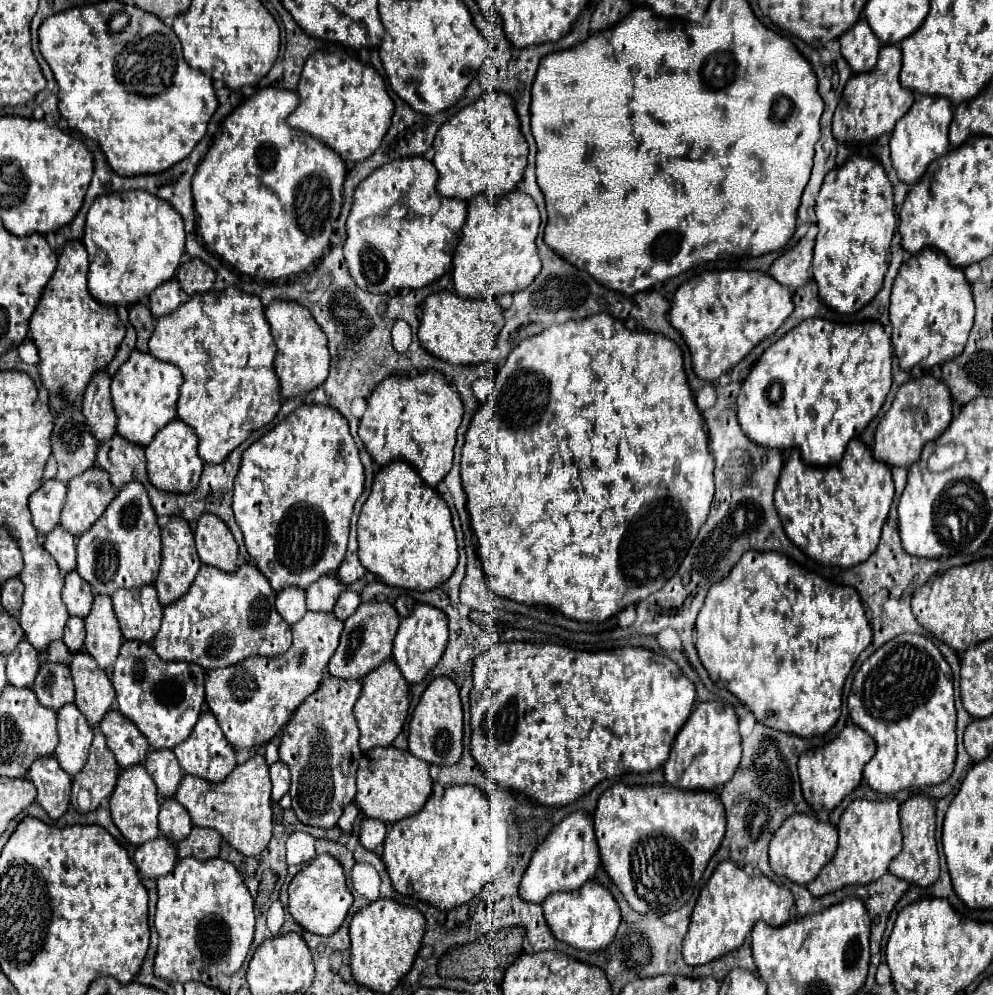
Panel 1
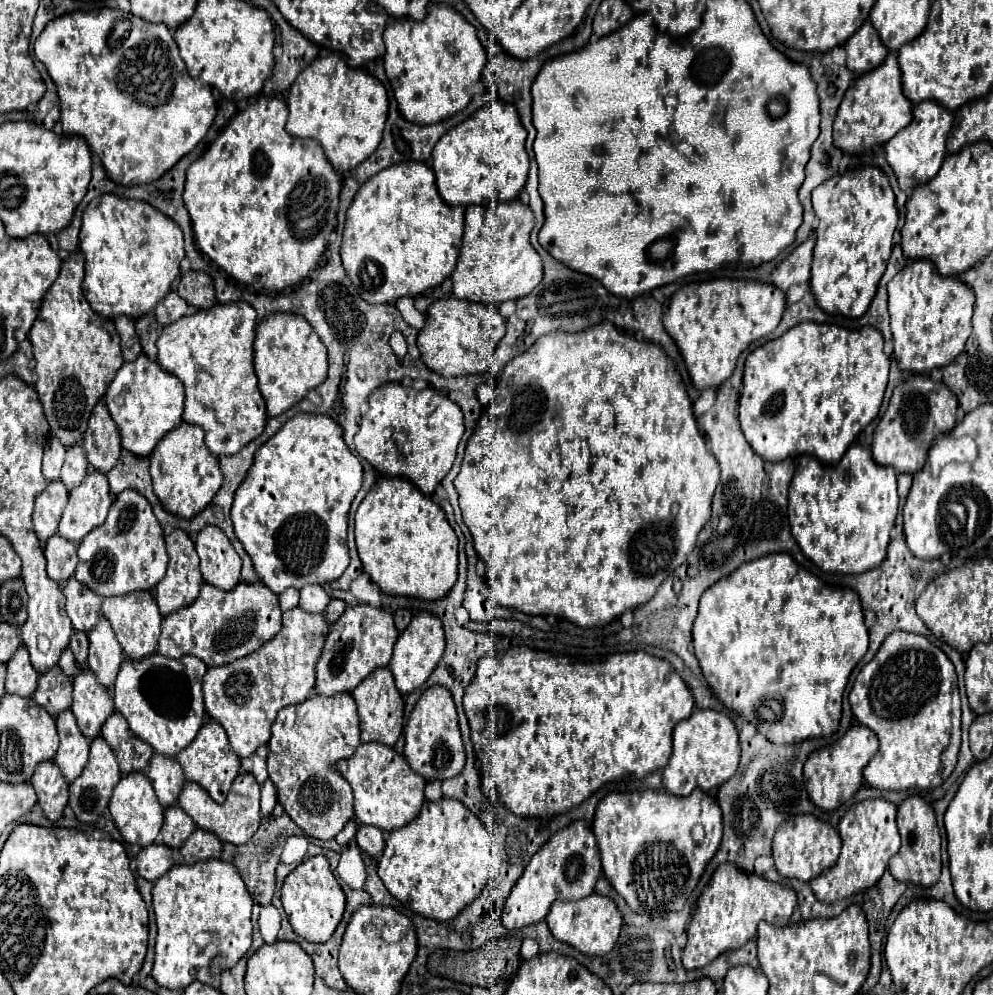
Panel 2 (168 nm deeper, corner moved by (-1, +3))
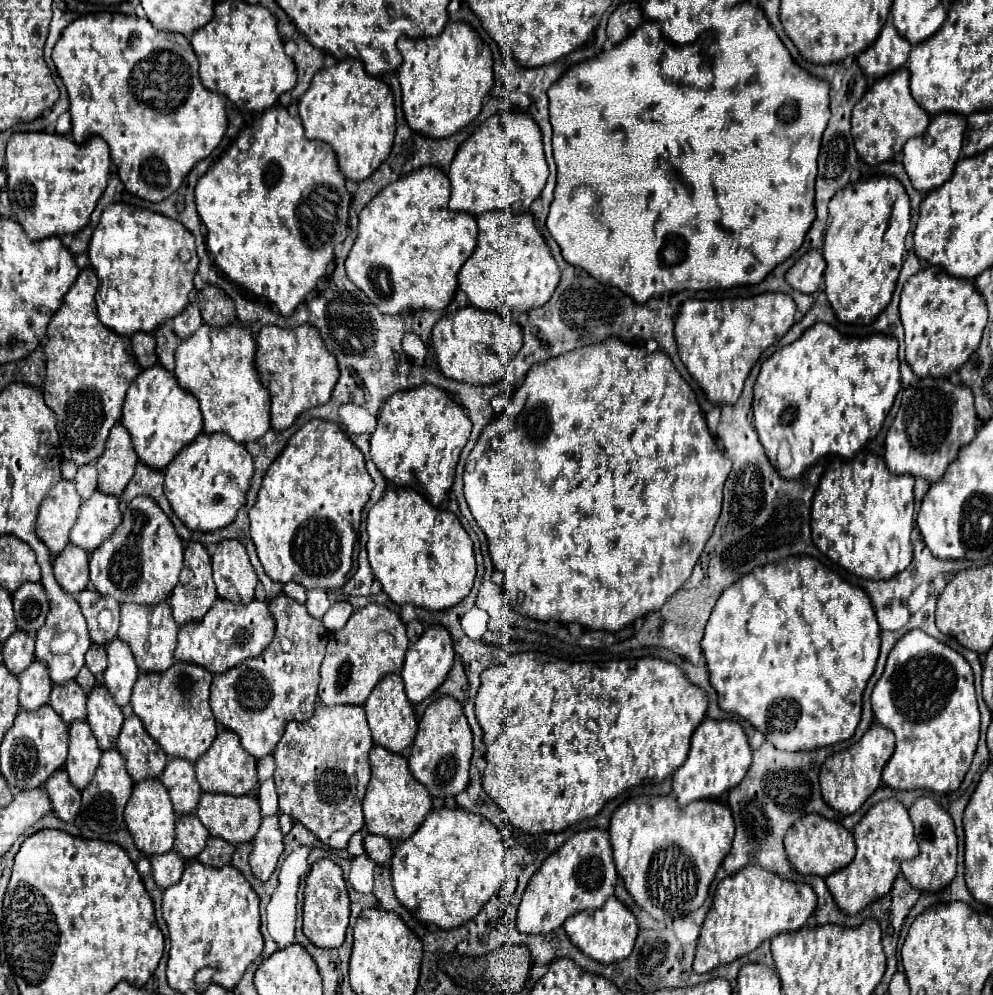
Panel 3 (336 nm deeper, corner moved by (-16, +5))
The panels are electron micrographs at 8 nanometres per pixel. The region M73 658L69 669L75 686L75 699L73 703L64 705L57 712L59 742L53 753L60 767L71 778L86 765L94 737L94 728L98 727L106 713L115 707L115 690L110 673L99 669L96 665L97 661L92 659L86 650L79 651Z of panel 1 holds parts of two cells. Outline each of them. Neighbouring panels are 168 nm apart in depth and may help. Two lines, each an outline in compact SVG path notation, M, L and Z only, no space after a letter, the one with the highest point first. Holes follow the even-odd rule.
M86 650L76 653L69 669L75 686L74 705L90 725L96 728L106 713L115 707L115 690L110 673L99 669Z
M73 702L57 712L57 730L59 742L53 755L60 767L73 778L86 765L94 729Z

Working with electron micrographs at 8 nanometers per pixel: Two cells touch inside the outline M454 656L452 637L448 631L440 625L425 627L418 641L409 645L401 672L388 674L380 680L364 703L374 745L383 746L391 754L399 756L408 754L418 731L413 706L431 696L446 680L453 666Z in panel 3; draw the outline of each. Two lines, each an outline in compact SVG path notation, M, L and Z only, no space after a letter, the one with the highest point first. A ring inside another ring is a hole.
M440 625L425 627L418 641L409 645L404 665L399 673L404 684L406 697L413 706L431 696L446 680L447 674L453 666L454 656L452 637Z
M400 673L388 674L380 680L368 696L364 708L374 745L383 746L391 754L406 756L416 738L418 722L414 715L415 709L406 697Z

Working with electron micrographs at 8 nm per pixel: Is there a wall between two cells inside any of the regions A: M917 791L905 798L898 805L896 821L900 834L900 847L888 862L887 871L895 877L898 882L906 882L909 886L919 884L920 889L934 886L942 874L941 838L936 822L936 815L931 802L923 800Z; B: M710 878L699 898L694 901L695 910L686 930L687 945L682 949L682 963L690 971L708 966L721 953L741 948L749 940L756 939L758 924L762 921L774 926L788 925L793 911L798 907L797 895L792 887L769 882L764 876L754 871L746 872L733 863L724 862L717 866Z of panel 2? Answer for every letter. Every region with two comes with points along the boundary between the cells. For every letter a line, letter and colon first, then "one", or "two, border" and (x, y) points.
A: one
B: one

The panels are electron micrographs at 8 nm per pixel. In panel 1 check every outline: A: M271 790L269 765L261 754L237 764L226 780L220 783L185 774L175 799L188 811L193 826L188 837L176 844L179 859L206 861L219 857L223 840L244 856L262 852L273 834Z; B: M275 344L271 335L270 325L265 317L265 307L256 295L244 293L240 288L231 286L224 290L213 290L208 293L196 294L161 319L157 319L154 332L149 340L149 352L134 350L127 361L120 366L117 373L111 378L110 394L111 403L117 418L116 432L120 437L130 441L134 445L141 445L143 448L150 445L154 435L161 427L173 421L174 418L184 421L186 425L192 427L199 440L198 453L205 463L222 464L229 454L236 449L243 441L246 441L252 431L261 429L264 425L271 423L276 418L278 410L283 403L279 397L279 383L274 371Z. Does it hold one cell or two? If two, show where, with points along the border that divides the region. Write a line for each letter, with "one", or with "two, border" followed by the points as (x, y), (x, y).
A: two, border (193, 826), (213, 828), (223, 839)
B: two, border (149, 351), (160, 360), (173, 364), (181, 372), (182, 381), (176, 402), (177, 417)

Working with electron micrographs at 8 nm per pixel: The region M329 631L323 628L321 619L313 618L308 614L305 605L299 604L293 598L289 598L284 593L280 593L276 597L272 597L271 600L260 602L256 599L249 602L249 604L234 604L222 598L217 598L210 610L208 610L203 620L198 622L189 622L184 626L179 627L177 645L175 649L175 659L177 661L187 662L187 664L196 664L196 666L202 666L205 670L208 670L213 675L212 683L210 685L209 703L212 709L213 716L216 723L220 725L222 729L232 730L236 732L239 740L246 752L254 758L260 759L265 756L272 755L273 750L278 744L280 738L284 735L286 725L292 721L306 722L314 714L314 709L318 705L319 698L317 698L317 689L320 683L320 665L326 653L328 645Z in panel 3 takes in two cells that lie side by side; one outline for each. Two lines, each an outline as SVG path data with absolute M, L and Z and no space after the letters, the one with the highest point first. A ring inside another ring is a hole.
M280 593L267 600L267 603L275 623L272 642L266 645L266 649L259 656L248 658L222 674L213 675L209 696L216 723L222 729L236 732L244 750L257 759L272 755L276 744L284 735L286 725L292 721L306 722L314 714L319 701L317 689L320 683L320 665L326 653L329 636L329 631L323 628L321 619L310 616L305 605L299 604L286 594Z
M218 597L203 620L179 627L175 659L202 666L212 675L222 674L248 658L259 656L272 642L274 631L267 601L254 599L240 605Z

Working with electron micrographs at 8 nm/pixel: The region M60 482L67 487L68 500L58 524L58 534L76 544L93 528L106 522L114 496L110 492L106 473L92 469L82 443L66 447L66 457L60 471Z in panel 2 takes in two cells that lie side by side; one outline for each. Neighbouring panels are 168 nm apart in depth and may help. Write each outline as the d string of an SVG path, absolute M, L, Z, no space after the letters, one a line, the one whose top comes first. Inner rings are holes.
M75 443L66 447L66 457L60 471L60 482L67 487L67 491L79 486L90 469L89 461L82 443Z
M88 469L83 482L68 491L58 534L70 542L80 543L93 528L106 522L113 501L106 473Z

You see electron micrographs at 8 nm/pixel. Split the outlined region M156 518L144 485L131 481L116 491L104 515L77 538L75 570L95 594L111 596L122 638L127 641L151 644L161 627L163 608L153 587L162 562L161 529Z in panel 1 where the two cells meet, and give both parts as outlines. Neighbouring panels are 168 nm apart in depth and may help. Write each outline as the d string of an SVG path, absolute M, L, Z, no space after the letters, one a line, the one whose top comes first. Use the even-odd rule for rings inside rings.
M131 481L116 491L104 515L77 538L75 570L95 594L111 596L118 589L139 589L156 582L162 562L161 529L156 518L144 485Z
M144 585L139 589L118 589L111 600L122 638L151 644L163 618L156 588Z

